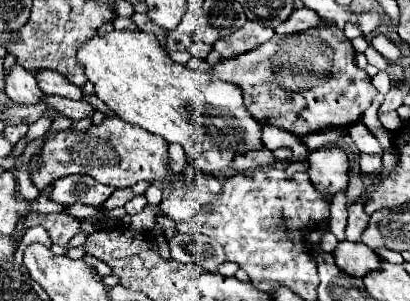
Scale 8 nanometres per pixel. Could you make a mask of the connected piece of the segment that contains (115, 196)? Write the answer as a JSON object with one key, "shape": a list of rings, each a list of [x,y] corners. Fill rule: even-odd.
{"shape":[[[139,182],[139,184],[137,184],[137,186],[133,186],[133,188],[119,188],[119,190],[115,190],[115,192],[109,196],[109,200],[103,204],[103,208],[113,210],[113,208],[119,208],[119,206],[125,206],[133,196],[143,194],[147,186],[149,186],[149,184]]]}

